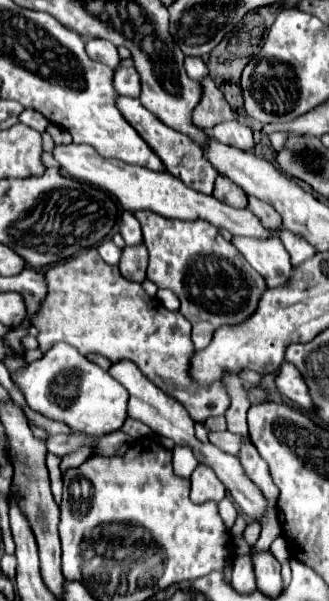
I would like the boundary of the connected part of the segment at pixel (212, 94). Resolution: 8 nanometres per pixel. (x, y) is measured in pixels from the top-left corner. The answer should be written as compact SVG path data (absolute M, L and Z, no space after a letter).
M210 76L200 80L202 84L202 98L198 106L192 112L192 120L196 126L202 126L202 130L212 130L214 124L220 124L224 120L234 120L234 112L224 100L222 92L216 88Z

